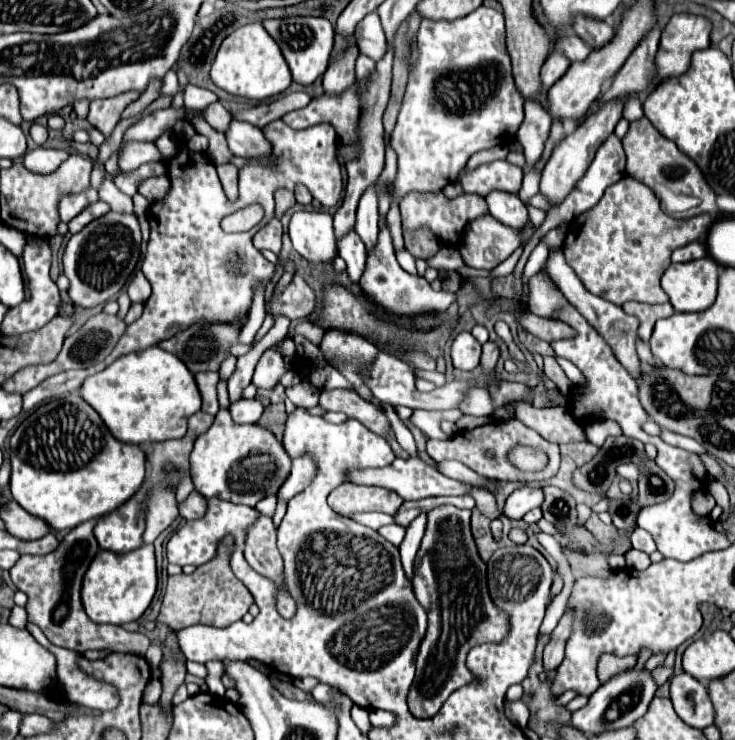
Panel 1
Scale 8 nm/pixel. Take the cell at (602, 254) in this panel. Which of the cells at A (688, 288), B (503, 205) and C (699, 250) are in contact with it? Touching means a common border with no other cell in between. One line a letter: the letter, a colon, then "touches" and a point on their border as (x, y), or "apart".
A: touches (661, 285)
B: apart
C: touches (683, 246)

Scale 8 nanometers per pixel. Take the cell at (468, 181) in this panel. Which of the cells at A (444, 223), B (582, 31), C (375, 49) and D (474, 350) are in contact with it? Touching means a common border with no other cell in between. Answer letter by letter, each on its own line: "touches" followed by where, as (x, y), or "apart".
A: touches (475, 194)
B: apart
C: apart
D: apart

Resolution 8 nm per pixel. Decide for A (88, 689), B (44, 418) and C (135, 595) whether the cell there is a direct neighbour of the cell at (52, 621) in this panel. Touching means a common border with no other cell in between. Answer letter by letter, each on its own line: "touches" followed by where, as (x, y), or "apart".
A: touches (49, 640)
B: touches (83, 522)
C: touches (81, 599)

